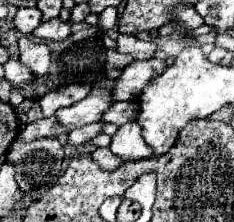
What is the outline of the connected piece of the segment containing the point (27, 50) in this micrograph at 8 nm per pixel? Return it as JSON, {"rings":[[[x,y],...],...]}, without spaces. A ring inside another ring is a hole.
{"rings":[[[26,36],[18,40],[20,46],[20,62],[24,66],[28,66],[36,76],[44,76],[48,72],[48,64],[50,64],[50,50],[46,44],[38,44],[28,40]]]}

